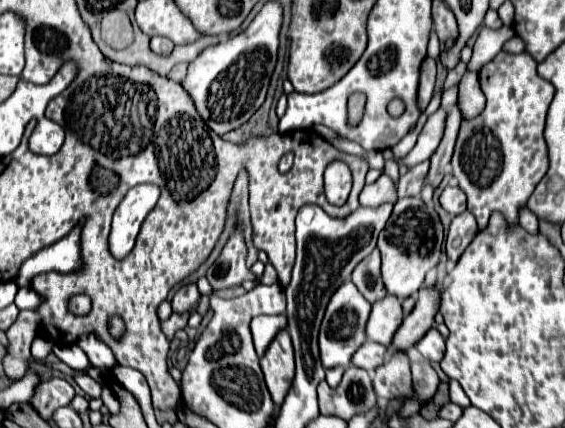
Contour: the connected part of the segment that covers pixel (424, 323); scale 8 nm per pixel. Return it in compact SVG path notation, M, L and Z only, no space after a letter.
M436 285L434 287L422 287L412 313L404 319L404 323L396 331L396 335L392 339L392 347L398 351L406 351L412 347L412 343L422 339L424 333L432 327L434 315L438 313L438 307L440 307L438 287Z

